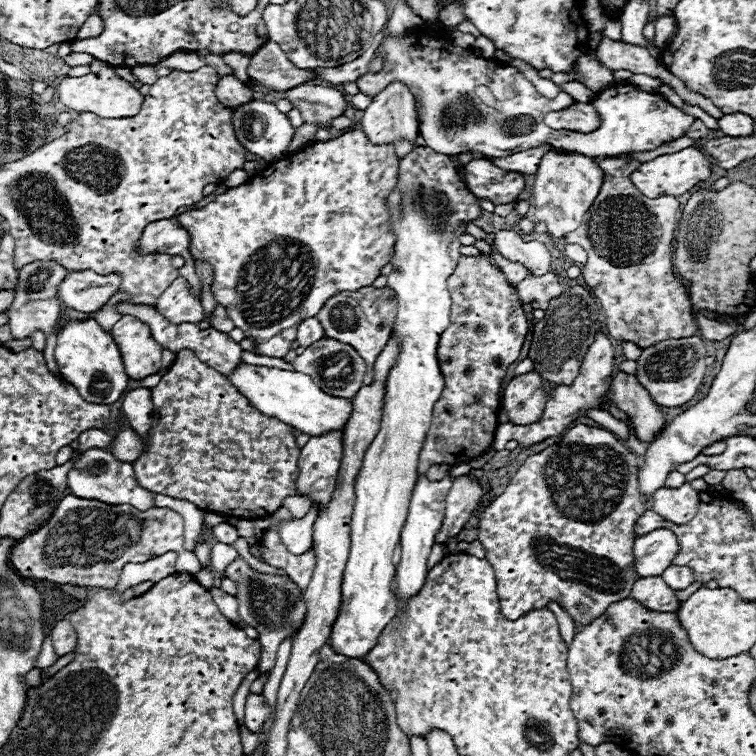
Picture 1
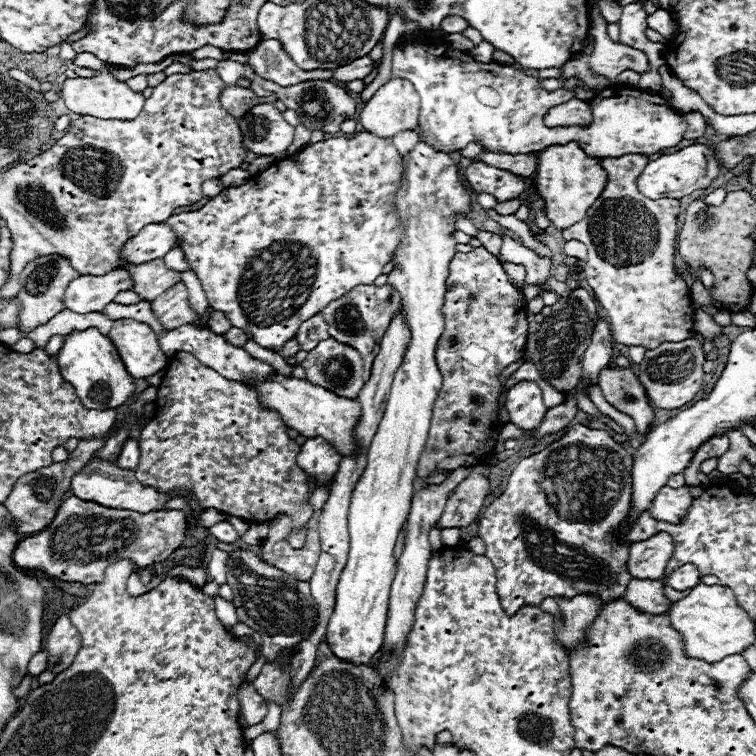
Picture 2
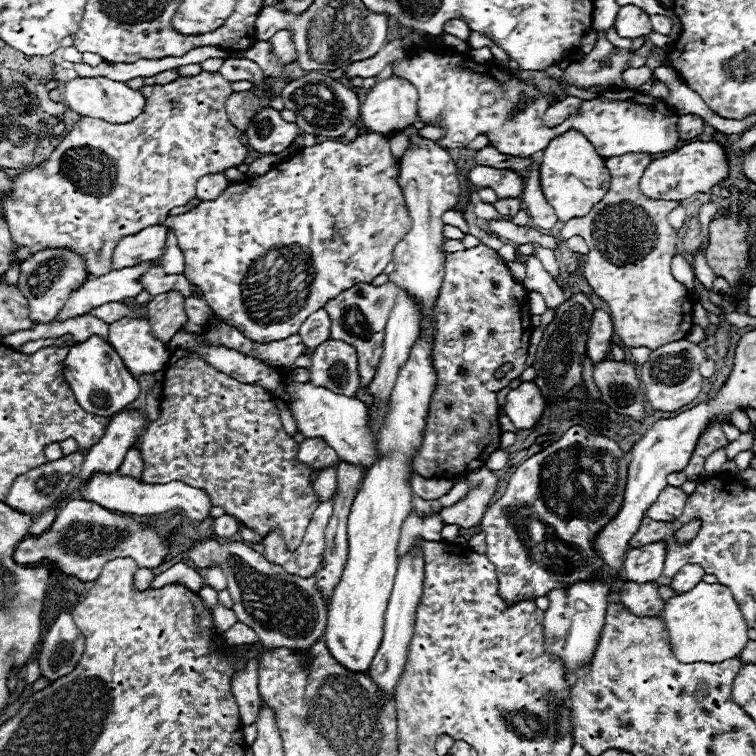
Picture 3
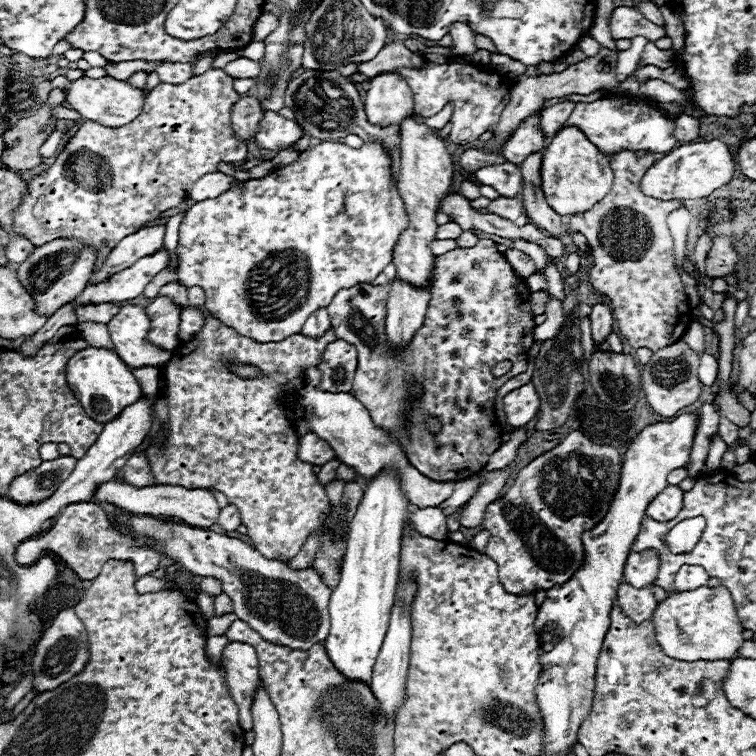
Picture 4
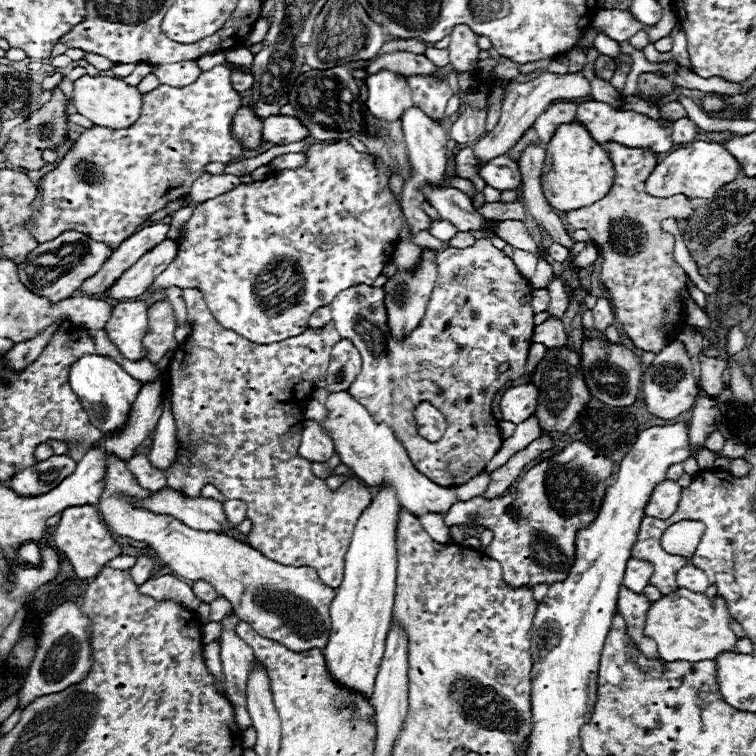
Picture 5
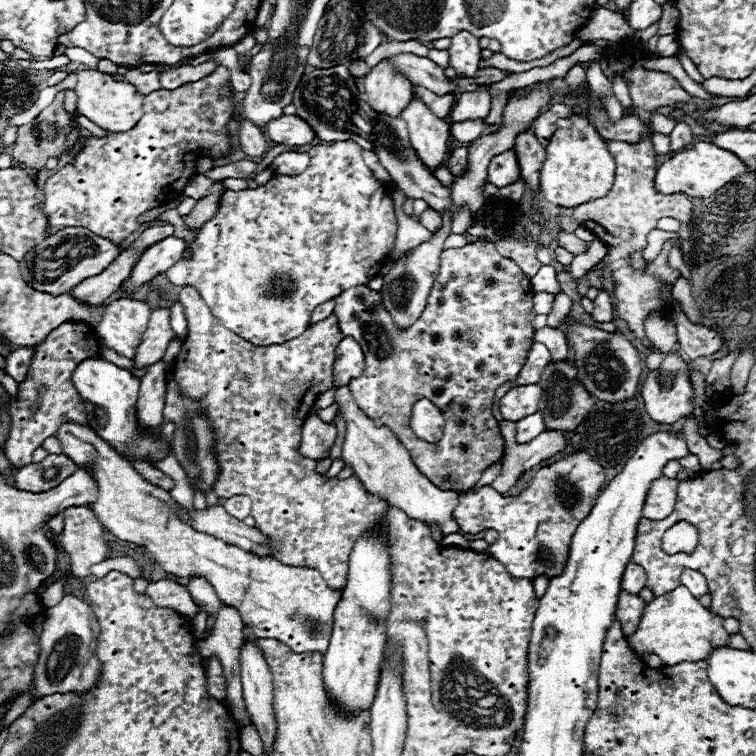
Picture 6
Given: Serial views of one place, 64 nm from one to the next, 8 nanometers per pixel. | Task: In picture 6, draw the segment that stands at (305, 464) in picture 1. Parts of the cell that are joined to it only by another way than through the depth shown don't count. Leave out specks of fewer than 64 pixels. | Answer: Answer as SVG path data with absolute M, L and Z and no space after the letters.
M312 412L302 426L302 446L300 446L300 454L304 458L312 458L312 460L322 460L328 458L330 448L334 444L336 438L336 426L322 422L320 416L316 412Z

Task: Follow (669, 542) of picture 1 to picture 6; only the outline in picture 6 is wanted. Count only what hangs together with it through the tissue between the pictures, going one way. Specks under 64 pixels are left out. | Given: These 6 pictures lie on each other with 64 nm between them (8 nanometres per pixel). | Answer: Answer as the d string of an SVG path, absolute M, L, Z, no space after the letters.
M630 562L624 568L624 578L622 578L622 590L630 594L640 594L640 590L646 586L646 572L642 566Z

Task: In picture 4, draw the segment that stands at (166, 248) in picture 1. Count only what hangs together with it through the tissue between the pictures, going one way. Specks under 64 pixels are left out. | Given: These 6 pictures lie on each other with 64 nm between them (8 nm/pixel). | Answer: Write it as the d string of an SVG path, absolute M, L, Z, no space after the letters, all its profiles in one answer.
M164 224L144 226L136 234L130 234L124 240L120 240L118 246L104 260L102 268L98 272L94 272L94 276L90 278L88 284L104 282L110 276L118 274L120 270L132 266L136 260L140 260L140 258L144 258L144 256L154 254L156 250L160 250L162 242L164 242L164 230L166 230Z

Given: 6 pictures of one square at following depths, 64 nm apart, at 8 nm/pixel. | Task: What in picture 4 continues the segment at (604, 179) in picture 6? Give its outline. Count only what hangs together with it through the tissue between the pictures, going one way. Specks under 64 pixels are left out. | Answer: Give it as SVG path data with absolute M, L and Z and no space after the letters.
M564 126L542 150L542 192L546 202L560 214L580 214L600 202L612 188L610 158L602 154L576 126Z

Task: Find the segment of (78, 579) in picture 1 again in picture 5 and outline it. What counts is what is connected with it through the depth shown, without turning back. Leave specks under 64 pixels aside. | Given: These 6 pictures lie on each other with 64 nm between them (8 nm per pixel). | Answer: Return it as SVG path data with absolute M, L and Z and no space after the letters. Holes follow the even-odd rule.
M92 504L66 508L52 538L54 538L54 548L66 554L78 578L96 578L102 564L106 564L108 560L120 554L118 542L112 538L112 532L106 528L106 524L98 518L98 510ZM28 542L28 544L24 544L20 550L18 550L18 556L24 560L24 562L28 562L28 564L38 564L38 544L36 542ZM138 556L136 558L136 566L132 568L132 578L134 578L136 586L142 586L150 578L154 564L156 564L156 560L152 556Z

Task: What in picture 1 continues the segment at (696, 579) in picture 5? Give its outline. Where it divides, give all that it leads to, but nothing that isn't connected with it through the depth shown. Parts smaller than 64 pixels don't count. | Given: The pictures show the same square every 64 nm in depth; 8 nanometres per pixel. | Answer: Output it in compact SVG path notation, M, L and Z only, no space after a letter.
M668 566L662 574L664 582L674 590L684 590L694 582L694 574L690 566Z

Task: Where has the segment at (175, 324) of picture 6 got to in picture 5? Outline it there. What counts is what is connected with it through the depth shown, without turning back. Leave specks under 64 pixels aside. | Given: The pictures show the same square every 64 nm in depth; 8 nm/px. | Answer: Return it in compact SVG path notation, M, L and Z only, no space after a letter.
M170 286L170 288L166 288L166 296L168 296L168 302L172 304L176 324L178 324L178 326L186 324L188 320L186 320L186 304L184 304L184 298L182 298L182 288Z

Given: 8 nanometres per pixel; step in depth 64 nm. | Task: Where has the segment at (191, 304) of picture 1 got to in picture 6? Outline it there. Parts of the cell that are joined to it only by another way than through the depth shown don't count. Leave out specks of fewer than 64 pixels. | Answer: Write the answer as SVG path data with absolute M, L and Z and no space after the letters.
M158 308L152 310L148 330L144 332L140 346L136 348L136 356L132 358L136 362L136 368L142 370L154 362L158 362L170 344L170 340L176 338L172 328L170 328L170 310Z

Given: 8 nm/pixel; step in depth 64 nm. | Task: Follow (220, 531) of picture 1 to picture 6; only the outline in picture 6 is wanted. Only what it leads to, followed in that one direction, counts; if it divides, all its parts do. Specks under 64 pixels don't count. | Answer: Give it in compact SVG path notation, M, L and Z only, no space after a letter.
M232 496L228 500L224 500L222 504L226 508L226 512L238 520L244 520L246 516L250 516L250 508L252 508L252 502L248 496Z

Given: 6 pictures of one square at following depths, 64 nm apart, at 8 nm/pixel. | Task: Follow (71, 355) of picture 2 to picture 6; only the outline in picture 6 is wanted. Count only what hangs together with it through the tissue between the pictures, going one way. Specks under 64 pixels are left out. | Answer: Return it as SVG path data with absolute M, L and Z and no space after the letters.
M88 358L82 364L78 364L78 368L74 370L72 382L78 394L84 398L86 412L88 412L88 424L120 456L128 458L130 462L134 460L160 462L168 454L168 442L159 439L158 430L150 429L145 435L138 433L140 426L136 418L136 402L138 402L138 392L140 392L140 378L134 378L134 374L114 366L108 360Z

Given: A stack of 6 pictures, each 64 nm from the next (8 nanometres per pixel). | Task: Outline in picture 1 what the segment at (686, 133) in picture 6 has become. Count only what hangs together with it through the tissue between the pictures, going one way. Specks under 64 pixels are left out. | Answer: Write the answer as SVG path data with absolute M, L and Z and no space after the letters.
M696 118L696 120L692 122L692 126L688 128L688 134L686 134L686 136L688 136L688 138L692 138L692 140L698 140L698 138L708 136L708 132L710 132L710 130L702 124L702 120L698 120L698 118Z

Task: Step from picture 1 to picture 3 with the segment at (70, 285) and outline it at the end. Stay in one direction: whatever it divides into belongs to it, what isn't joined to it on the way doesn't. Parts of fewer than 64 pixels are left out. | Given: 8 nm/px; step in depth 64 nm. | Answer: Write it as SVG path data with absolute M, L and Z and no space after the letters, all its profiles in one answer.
M158 260L152 262L140 262L130 268L108 272L106 276L98 276L92 280L86 280L78 290L74 290L64 304L64 310L56 314L54 320L64 322L68 318L76 318L80 314L86 314L92 308L98 308L106 302L120 302L124 298L132 298L142 292L140 276L156 266Z

